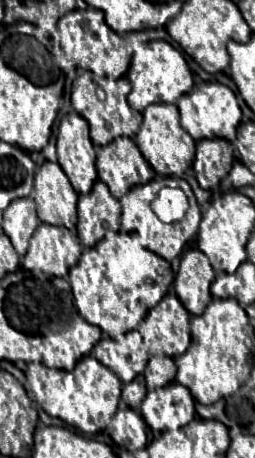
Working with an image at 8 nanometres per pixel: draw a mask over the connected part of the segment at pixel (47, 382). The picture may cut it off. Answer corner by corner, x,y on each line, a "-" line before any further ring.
89,355
83,357
73,371
49,369
41,363
29,363
27,379
37,403
51,417
57,417
87,435
103,431
119,407
121,381
105,365
101,365
95,357

